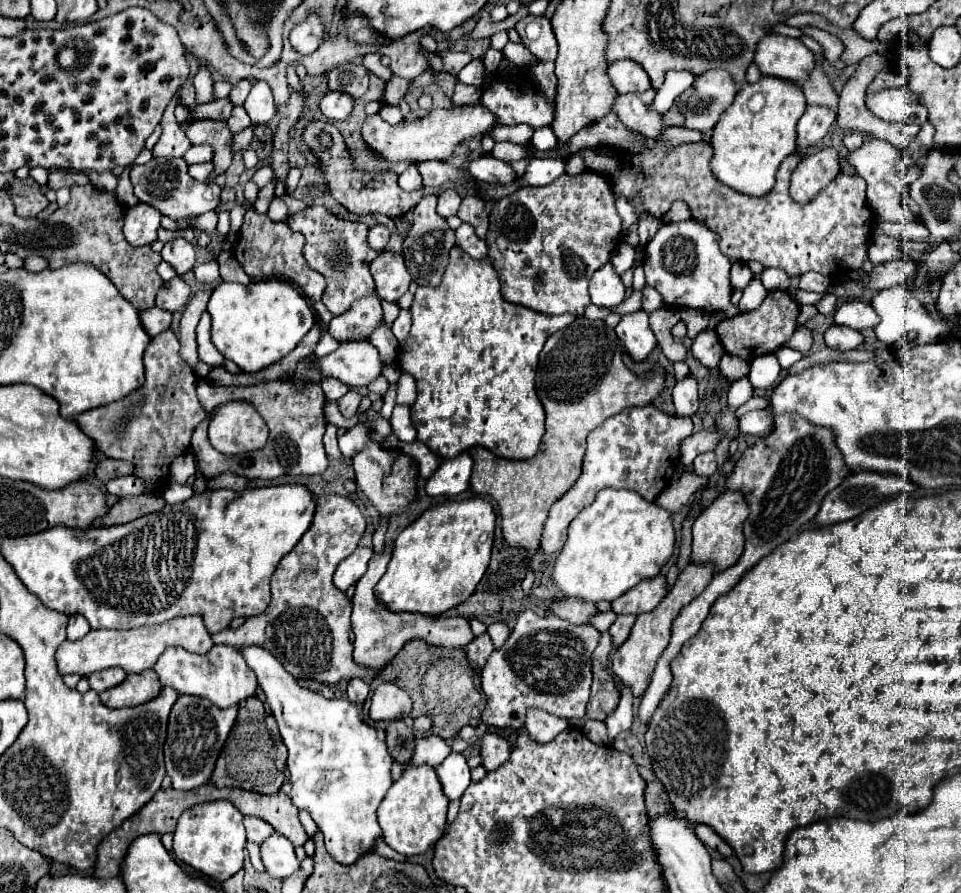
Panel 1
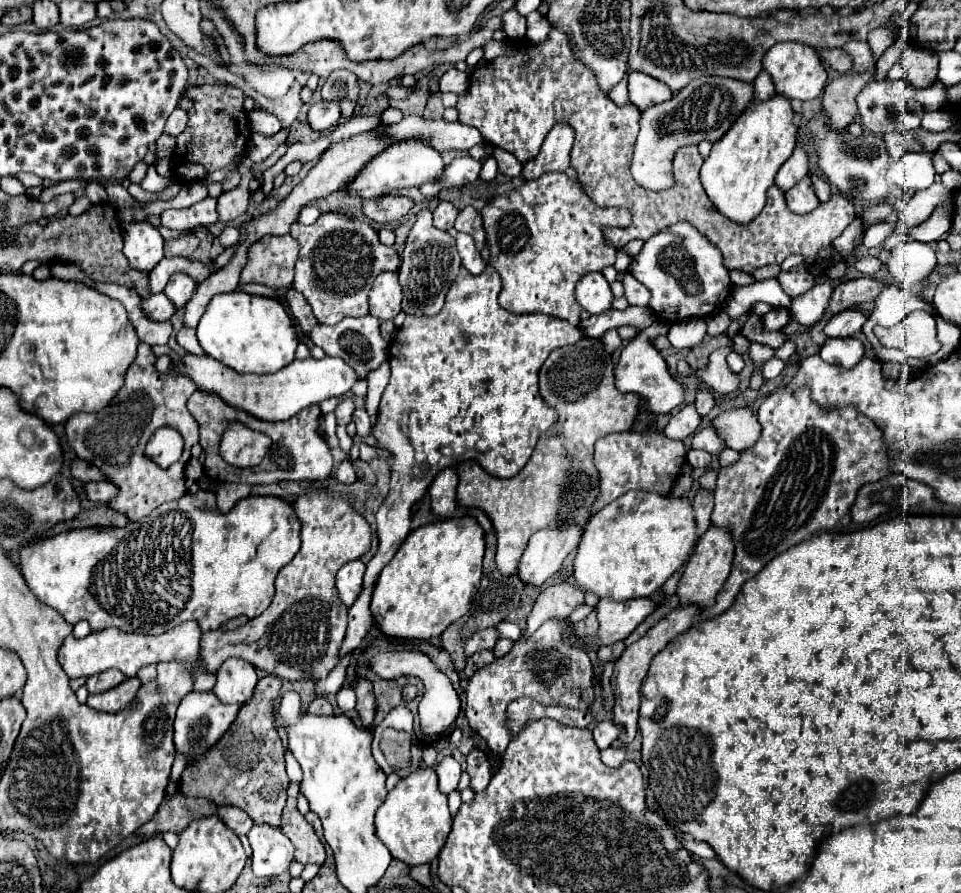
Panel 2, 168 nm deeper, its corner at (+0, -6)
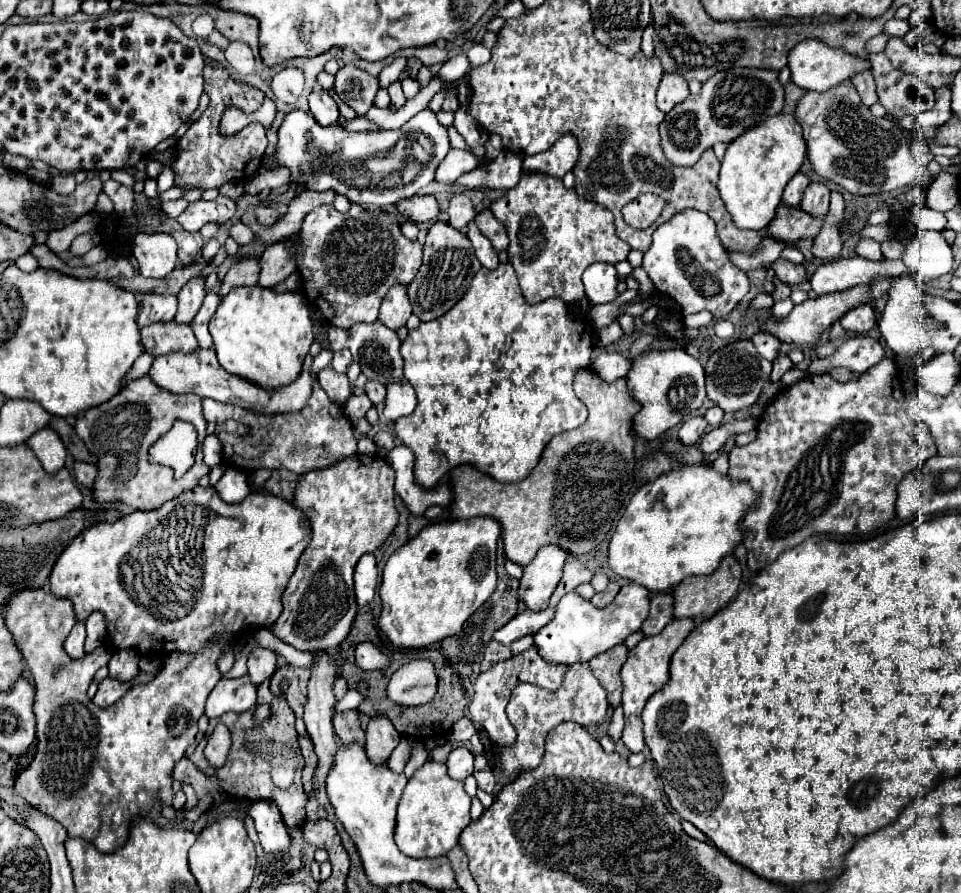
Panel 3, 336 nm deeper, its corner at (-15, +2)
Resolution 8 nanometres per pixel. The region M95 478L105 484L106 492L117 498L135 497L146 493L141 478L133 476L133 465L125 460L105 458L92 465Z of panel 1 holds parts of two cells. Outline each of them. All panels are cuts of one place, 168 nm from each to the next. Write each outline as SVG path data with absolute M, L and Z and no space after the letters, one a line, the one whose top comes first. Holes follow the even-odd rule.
M105 458L99 460L97 464L92 465L95 478L103 484L107 483L109 479L117 478L126 475L133 475L133 465L131 462L125 460L118 460L112 458Z
M126 475L109 479L105 483L106 492L117 498L135 497L146 493L146 486L141 478L133 475Z

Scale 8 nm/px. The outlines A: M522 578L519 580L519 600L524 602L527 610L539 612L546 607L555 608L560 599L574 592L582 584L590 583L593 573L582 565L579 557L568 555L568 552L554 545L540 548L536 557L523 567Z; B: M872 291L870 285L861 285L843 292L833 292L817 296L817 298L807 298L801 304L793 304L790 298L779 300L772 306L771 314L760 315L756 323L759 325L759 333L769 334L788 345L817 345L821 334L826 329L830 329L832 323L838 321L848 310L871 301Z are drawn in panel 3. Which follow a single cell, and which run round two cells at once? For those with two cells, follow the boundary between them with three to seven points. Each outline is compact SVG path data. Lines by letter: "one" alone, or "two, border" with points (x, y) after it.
A: two, border (569, 555), (564, 560), (562, 575), (551, 593), (549, 606)
B: two, border (794, 304), (788, 313), (782, 317), (779, 318), (771, 313)

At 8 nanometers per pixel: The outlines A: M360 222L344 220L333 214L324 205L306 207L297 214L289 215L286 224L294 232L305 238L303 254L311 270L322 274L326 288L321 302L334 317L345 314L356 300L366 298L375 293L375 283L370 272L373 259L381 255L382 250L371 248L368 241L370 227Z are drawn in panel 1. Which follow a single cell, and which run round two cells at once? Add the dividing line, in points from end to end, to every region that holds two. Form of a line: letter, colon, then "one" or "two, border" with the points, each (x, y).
A: one

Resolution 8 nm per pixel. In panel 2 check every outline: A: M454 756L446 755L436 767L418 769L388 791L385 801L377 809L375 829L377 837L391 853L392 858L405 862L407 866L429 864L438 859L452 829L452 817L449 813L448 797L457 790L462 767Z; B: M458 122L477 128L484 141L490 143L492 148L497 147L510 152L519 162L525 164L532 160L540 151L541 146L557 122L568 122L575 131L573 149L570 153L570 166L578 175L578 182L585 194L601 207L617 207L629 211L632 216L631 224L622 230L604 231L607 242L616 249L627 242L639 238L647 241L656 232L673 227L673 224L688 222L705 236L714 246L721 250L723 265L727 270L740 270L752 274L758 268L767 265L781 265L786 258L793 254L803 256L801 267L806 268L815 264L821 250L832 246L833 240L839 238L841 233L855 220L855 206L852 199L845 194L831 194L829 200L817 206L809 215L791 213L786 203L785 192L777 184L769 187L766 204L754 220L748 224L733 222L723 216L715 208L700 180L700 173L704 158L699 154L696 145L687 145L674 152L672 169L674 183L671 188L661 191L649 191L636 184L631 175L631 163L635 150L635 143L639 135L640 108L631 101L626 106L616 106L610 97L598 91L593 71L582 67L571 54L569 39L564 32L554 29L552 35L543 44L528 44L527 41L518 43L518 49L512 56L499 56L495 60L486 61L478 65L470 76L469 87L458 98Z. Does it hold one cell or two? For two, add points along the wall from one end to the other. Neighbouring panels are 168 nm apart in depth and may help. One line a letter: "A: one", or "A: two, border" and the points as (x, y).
A: two, border (435, 768), (438, 789), (446, 795)
B: one

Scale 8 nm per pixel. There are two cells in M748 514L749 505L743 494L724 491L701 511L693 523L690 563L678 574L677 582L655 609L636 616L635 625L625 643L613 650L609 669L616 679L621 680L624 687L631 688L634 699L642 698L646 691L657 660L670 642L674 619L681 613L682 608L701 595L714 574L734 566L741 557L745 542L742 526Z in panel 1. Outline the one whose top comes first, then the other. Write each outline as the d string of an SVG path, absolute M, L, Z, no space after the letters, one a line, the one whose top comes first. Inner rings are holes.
M722 492L718 498L701 511L692 528L692 552L690 563L712 565L714 574L734 566L744 549L743 522L749 514L749 505L740 493Z
M689 563L686 569L678 575L677 582L675 582L671 591L666 593L666 596L663 597L663 600L659 602L655 609L636 616L635 625L631 629L629 637L622 646L618 646L616 650L613 650L610 657L609 669L611 669L612 675L621 680L624 687L631 688L634 699L642 698L642 694L646 691L657 660L670 642L674 619L681 613L683 607L701 595L702 590L713 579L714 568L712 565Z

